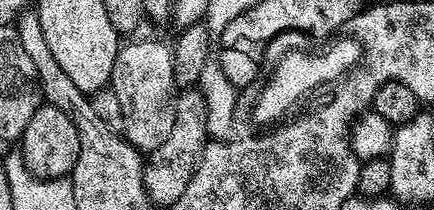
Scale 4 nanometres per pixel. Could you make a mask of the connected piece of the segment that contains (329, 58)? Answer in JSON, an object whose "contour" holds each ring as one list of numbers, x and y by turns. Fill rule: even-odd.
{"contour":[[352,36,338,37,323,54,309,54,301,50,287,53,277,64,271,78,254,99,252,119,259,124,276,125,305,94,315,88,331,82,340,81,352,71,354,65,361,60,361,44]]}

